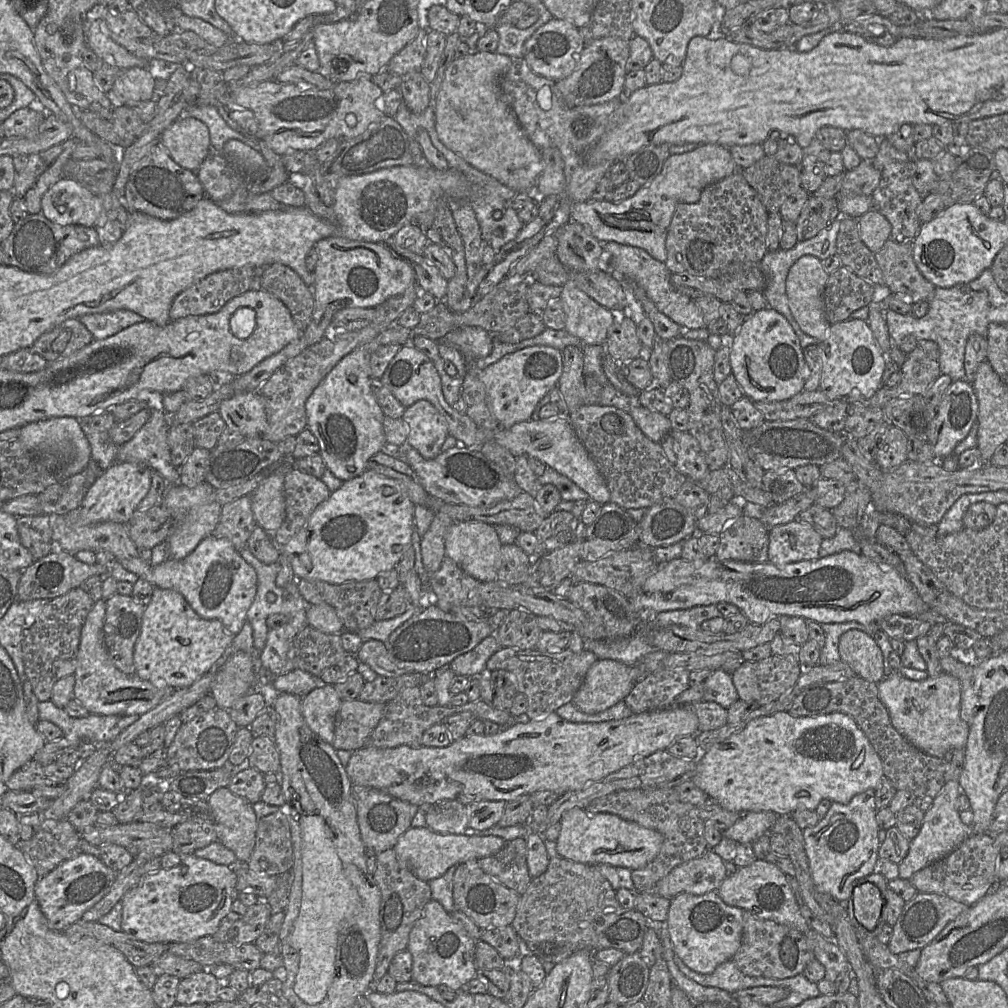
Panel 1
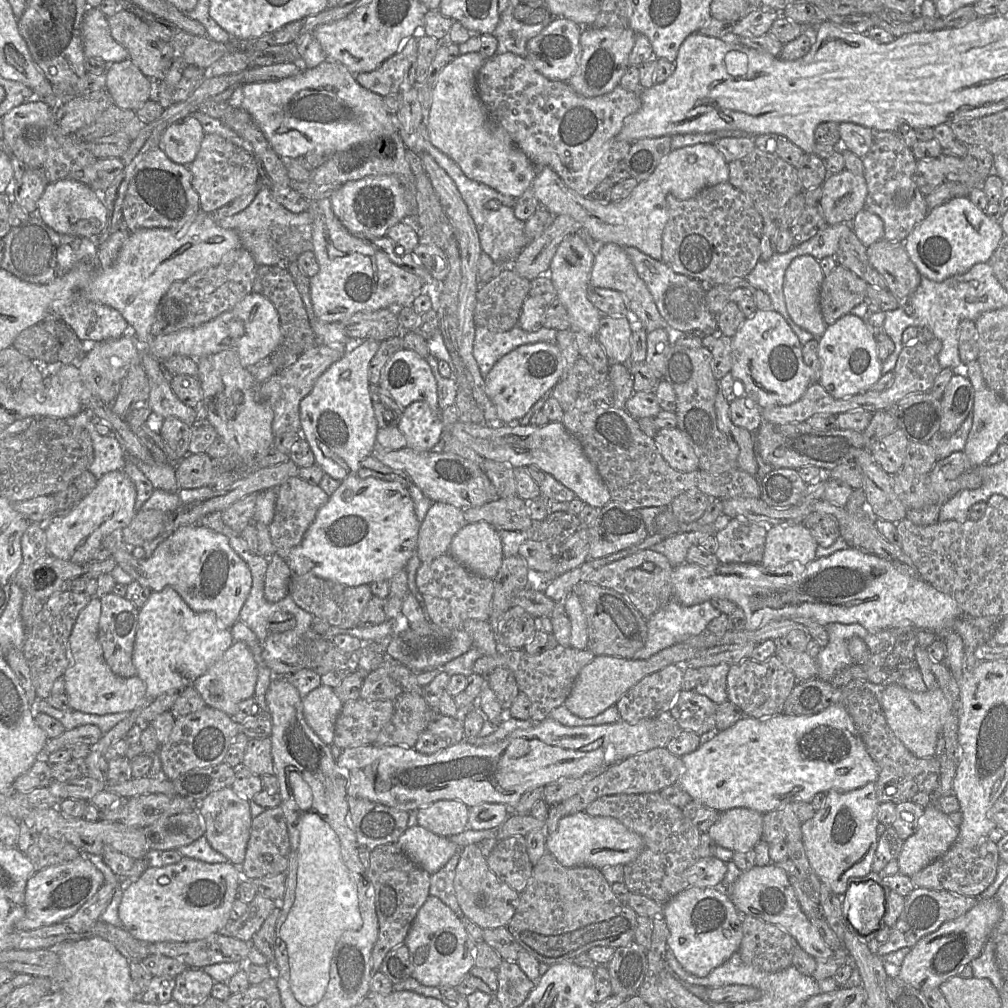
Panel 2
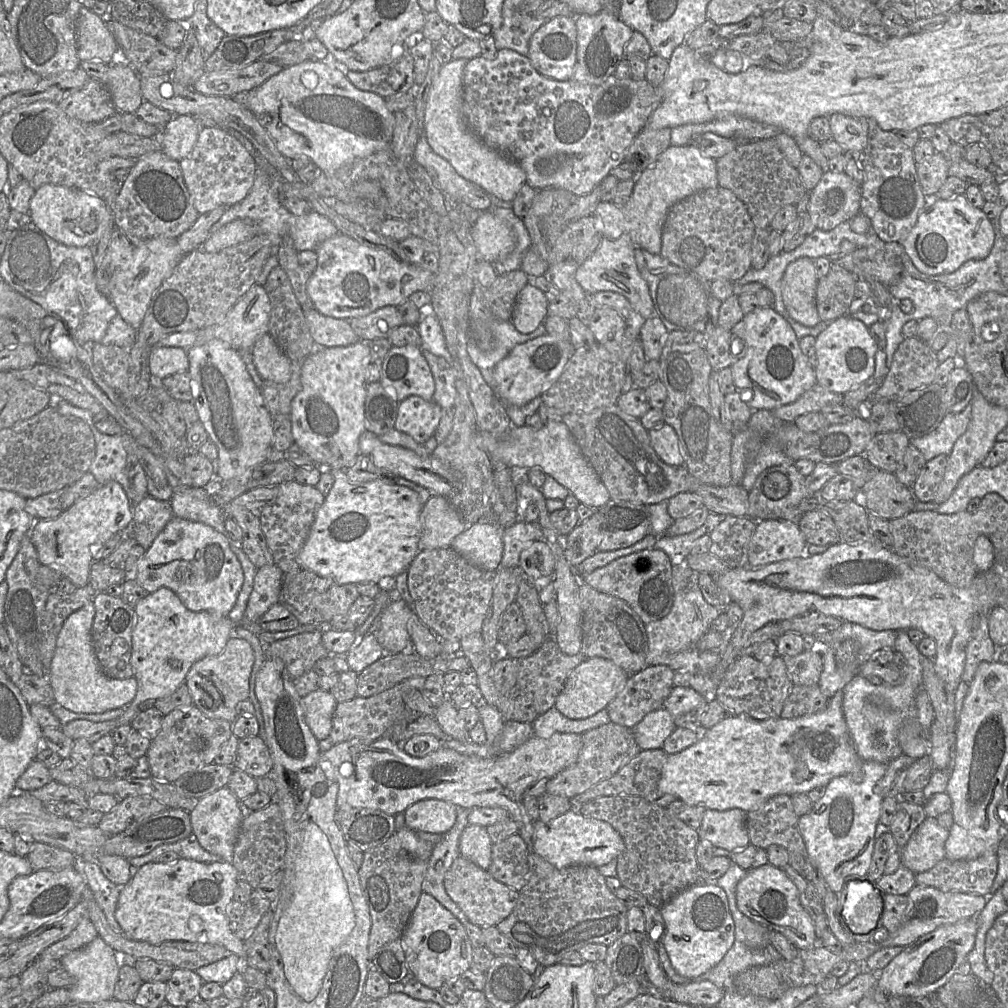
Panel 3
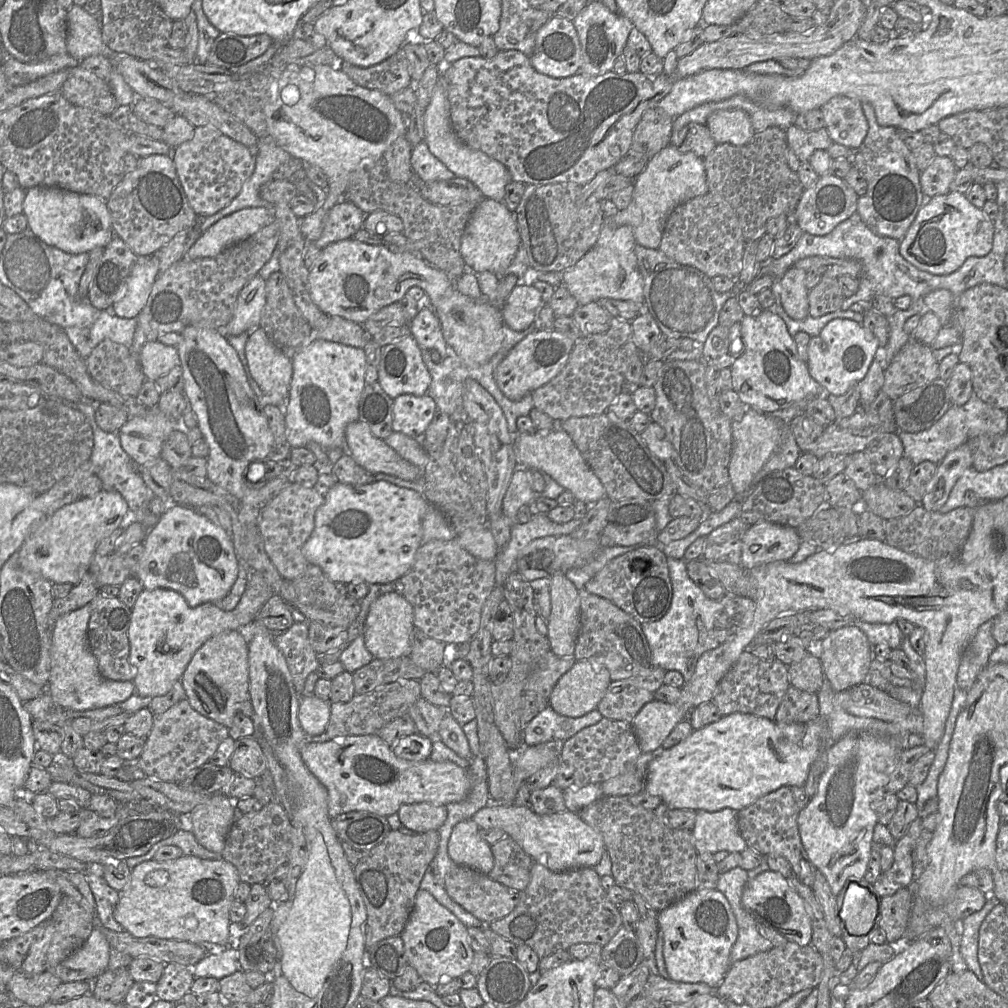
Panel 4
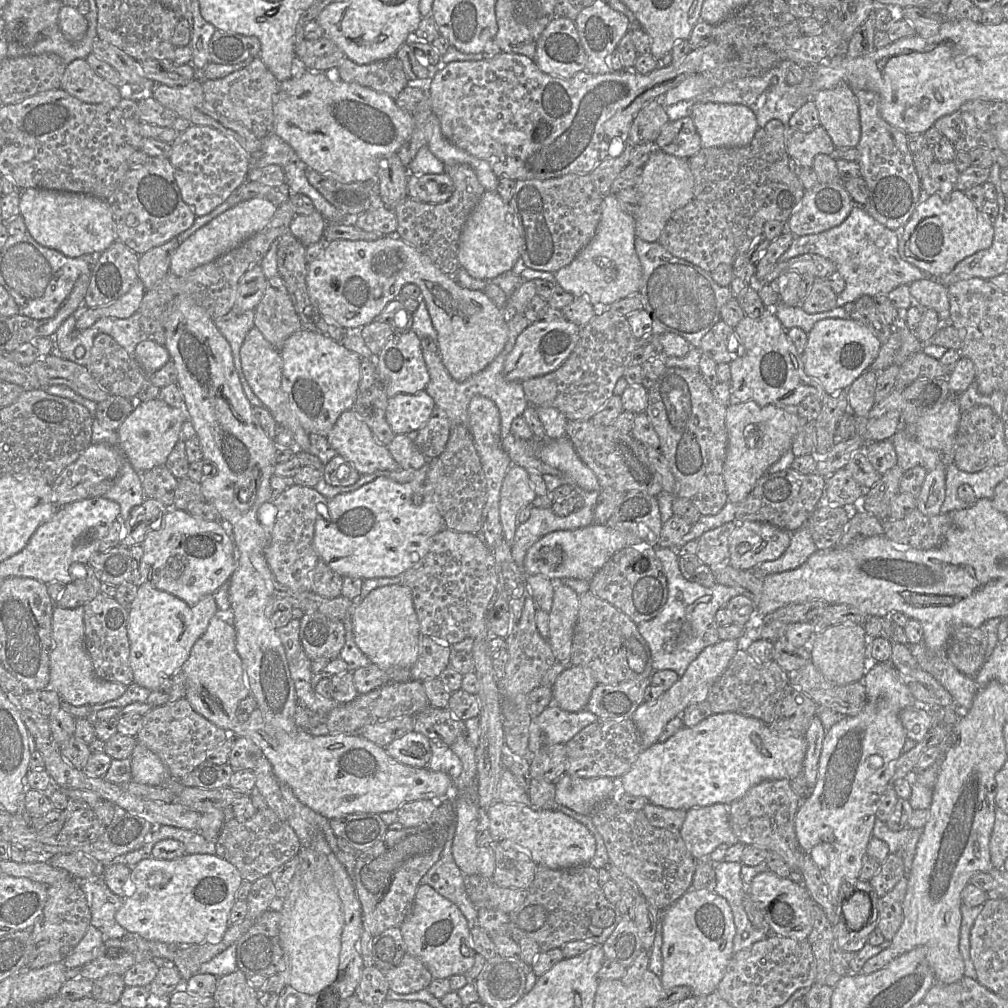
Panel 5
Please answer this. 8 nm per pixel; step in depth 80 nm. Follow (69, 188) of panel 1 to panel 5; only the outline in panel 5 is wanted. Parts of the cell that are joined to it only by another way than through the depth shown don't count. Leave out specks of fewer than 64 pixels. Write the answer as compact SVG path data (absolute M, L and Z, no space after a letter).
M29 188L20 193L20 216L27 231L40 245L67 257L99 253L116 240L113 214L107 199L83 193Z

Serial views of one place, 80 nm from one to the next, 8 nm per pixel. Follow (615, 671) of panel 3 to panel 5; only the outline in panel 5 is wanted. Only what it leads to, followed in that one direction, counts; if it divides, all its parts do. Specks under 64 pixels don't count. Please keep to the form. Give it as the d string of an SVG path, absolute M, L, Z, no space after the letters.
M568 665L552 687L553 704L567 712L582 711L597 685L590 670Z

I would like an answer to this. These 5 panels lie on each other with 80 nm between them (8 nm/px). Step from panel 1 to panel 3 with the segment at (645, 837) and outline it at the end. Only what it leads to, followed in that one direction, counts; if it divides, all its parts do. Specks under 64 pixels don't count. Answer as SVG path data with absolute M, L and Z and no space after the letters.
M571 809L548 823L533 821L532 852L558 869L571 866L603 866L616 859L624 850L621 835L607 822L583 816Z

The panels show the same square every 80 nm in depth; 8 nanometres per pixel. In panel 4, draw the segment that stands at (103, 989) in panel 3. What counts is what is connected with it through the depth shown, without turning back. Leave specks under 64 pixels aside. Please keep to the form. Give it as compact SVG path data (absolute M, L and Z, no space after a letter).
M94 928L85 943L62 964L68 969L86 972L93 982L107 970L110 951L111 947L101 929Z

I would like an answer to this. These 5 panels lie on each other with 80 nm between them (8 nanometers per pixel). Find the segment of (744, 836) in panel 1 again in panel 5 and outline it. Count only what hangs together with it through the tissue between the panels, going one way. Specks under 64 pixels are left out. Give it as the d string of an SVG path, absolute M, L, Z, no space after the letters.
M714 804L687 811L679 833L696 860L709 858L721 844L732 846L739 842L729 822L728 806Z

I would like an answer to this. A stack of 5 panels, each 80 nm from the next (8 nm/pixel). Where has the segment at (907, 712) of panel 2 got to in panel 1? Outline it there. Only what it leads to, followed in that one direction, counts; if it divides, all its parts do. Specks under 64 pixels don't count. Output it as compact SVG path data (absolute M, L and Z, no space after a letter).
M893 672L878 683L878 692L893 727L922 752L944 758L953 749L965 748L969 726L960 715L961 685L956 677L943 672L937 677L915 681Z

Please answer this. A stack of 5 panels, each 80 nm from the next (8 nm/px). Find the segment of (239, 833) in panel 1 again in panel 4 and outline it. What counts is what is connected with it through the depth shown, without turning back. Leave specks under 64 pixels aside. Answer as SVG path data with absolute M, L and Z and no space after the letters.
M219 792L212 795L207 802L196 806L190 812L190 814L179 814L179 815L188 815L191 831L193 832L196 840L201 846L203 846L207 850L210 850L220 855L224 849L225 841L229 833L229 830L232 824L235 822L234 809L235 809L234 801L226 794Z

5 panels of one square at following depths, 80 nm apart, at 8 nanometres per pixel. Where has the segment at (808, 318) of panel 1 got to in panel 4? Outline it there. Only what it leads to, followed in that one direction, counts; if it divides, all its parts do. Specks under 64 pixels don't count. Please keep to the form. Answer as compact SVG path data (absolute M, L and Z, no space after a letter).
M791 266L781 279L781 303L789 317L794 320L803 320L809 315L806 275L805 270Z

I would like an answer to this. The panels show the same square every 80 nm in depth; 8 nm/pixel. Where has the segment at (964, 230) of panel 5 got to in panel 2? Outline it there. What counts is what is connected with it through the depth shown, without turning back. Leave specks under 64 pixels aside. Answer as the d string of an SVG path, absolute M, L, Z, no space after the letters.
M953 197L947 203L930 210L904 241L905 250L922 277L941 282L964 274L975 264L988 262L1004 237L1001 225L991 220L968 197Z

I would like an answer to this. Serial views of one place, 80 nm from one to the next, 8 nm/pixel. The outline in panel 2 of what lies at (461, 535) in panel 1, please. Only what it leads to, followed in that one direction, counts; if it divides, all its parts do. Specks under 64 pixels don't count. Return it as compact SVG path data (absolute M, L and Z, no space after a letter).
M487 522L467 523L453 537L448 553L471 572L490 579L495 578L504 558L499 531Z

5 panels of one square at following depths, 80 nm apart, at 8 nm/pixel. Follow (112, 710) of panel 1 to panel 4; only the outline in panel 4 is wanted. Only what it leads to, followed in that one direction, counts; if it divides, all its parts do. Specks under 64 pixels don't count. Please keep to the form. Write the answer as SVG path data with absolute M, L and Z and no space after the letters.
M88 603L59 617L52 631L47 691L60 706L74 711L111 706L127 700L136 691L133 681L108 680L100 674L88 641L90 615Z

